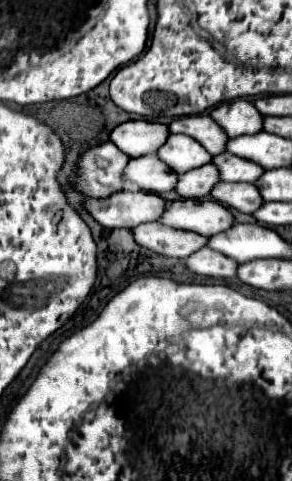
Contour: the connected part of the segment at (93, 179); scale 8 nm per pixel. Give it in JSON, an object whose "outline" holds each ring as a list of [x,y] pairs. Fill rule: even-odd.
{"outline":[[[113,143],[93,147],[79,159],[77,183],[73,183],[87,197],[107,199],[119,191],[125,191],[123,171],[129,163],[129,155],[117,149]]]}

